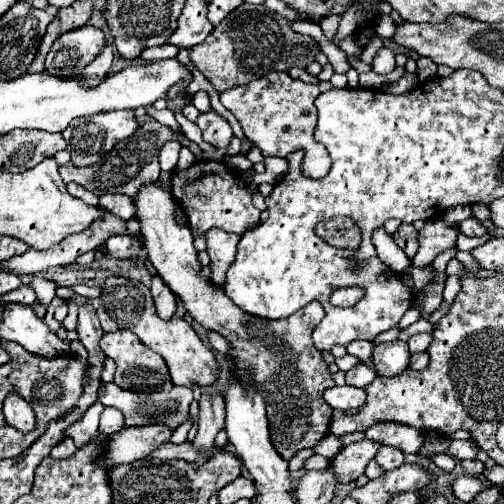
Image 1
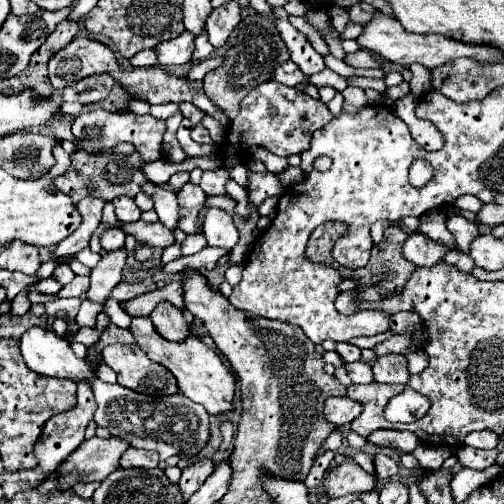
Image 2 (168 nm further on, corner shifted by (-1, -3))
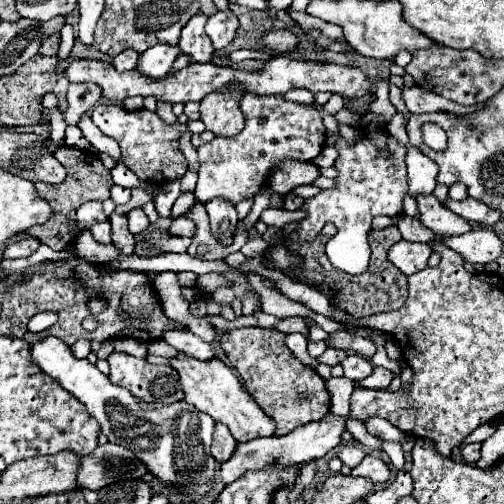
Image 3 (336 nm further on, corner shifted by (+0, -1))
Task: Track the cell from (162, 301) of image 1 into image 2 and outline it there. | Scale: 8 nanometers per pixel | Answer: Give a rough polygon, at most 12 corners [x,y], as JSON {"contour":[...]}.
{"contour":[[159,303],[149,315],[167,341],[185,341],[189,325],[181,309]]}

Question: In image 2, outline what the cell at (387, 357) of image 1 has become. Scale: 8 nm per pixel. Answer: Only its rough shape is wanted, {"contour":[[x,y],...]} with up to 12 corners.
{"contour":[[403,355],[379,357],[373,381],[407,383],[409,371]]}

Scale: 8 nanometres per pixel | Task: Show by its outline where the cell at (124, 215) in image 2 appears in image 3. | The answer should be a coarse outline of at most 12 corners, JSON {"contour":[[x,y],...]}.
{"contour":[[142,209],[126,215],[132,235],[146,231],[148,217]]}

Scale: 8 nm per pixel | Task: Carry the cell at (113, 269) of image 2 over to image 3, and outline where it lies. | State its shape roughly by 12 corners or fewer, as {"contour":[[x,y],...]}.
{"contour":[[114,213],[112,243],[120,255],[134,253],[136,239],[126,217]]}

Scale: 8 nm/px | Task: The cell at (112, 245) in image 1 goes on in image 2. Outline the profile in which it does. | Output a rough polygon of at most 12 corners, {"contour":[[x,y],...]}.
{"contour":[[107,229],[101,233],[101,247],[115,251],[125,245],[121,229]]}

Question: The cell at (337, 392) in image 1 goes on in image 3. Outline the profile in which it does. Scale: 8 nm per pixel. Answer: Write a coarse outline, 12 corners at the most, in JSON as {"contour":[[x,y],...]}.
{"contour":[[322,419],[284,435],[238,443],[220,463],[222,483],[272,463],[324,457],[346,419]]}

